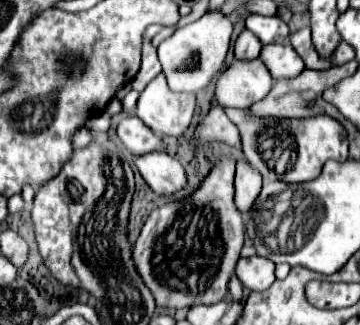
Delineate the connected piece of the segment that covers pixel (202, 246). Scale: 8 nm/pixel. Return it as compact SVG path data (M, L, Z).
M220 155L210 173L204 177L200 187L192 195L180 201L160 205L148 215L140 237L134 243L134 261L146 287L158 301L158 307L180 309L194 307L200 303L210 305L226 297L228 281L234 273L236 261L240 259L240 249L244 245L244 221L240 211L236 211L234 203L234 165L234 157Z

